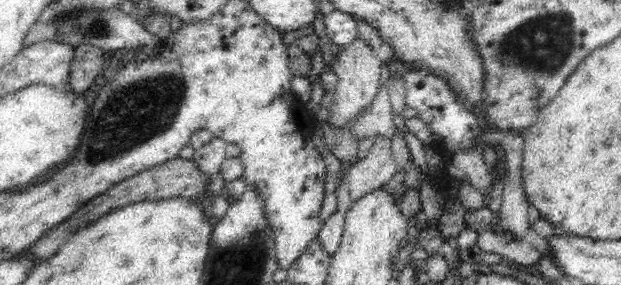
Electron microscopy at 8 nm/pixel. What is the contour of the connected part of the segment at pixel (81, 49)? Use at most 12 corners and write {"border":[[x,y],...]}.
{"border":[[76,46],[68,83],[80,96],[102,71],[102,48]]}

